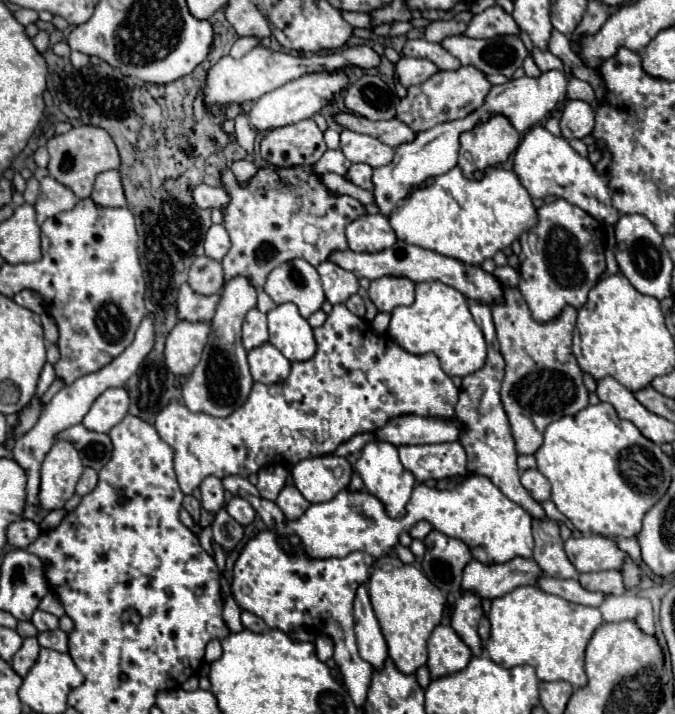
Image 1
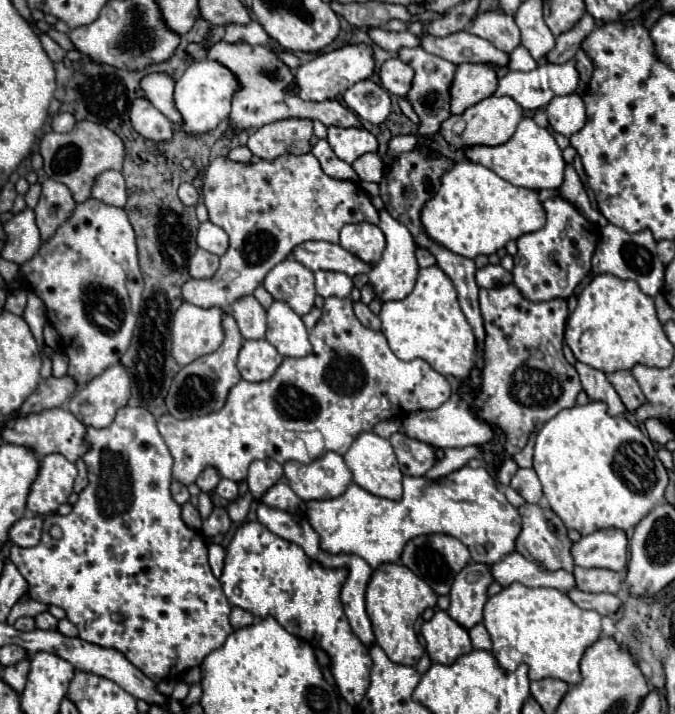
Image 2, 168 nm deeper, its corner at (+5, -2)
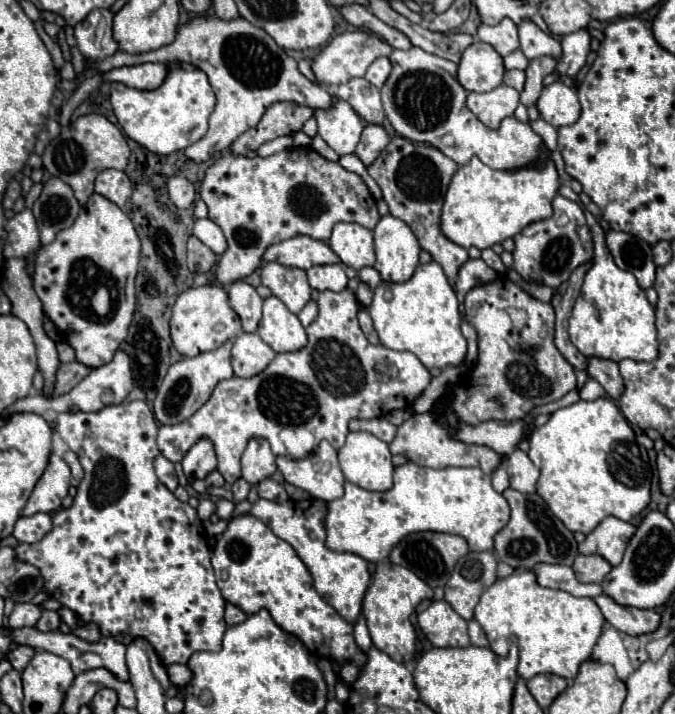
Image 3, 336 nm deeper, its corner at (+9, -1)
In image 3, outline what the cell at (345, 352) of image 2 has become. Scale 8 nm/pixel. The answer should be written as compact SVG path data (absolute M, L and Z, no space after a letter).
M345 287L339 293L323 291L319 293L317 303L319 303L319 315L307 327L309 341L303 349L293 351L293 353L277 353L277 357L267 365L267 369L263 369L255 377L249 377L249 379L231 377L231 379L219 381L209 401L201 409L197 409L189 421L179 423L179 425L161 425L159 427L157 447L161 455L165 455L173 463L179 463L185 457L185 453L189 451L189 447L199 437L209 437L215 445L215 453L219 459L217 471L223 475L227 483L233 483L241 477L239 459L251 437L267 439L275 455L300 459L313 453L321 439L327 439L335 449L341 449L349 433L347 425L353 417L359 417L359 419L385 417L387 413L395 409L411 407L413 401L425 391L425 387L431 381L431 375L421 365L421 361L413 353L407 353L407 351L399 353L383 345L371 345L365 339L357 323L357 313L361 305L353 289Z

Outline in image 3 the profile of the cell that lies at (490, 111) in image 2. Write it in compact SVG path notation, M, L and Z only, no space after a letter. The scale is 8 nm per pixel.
M499 85L487 93L469 93L467 107L475 113L475 117L491 129L499 127L499 121L513 115L519 105L519 91L509 85Z

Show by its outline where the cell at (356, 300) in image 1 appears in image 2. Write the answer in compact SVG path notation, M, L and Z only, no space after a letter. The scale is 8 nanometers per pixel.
M353 302L353 310L355 310L357 320L359 320L363 326L367 326L367 328L371 328L371 330L379 330L379 328L381 328L381 320L379 320L363 302Z

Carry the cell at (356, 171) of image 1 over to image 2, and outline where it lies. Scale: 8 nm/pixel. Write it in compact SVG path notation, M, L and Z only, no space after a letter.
M363 154L351 166L357 172L361 182L375 182L375 184L379 184L381 178L383 178L383 162L381 162L379 154Z

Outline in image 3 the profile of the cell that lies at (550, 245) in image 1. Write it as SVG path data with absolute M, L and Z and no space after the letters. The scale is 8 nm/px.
M563 195L553 199L553 215L549 219L541 219L529 223L521 233L515 235L515 251L513 251L513 269L525 279L533 283L543 283L549 287L559 287L567 277L591 259L591 231L585 225L585 213L575 203Z

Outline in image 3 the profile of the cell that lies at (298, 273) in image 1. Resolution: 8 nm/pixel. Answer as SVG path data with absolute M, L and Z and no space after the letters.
M265 263L261 281L273 291L275 297L279 297L287 305L291 313L299 313L311 299L311 287L303 269L283 267L279 263Z

